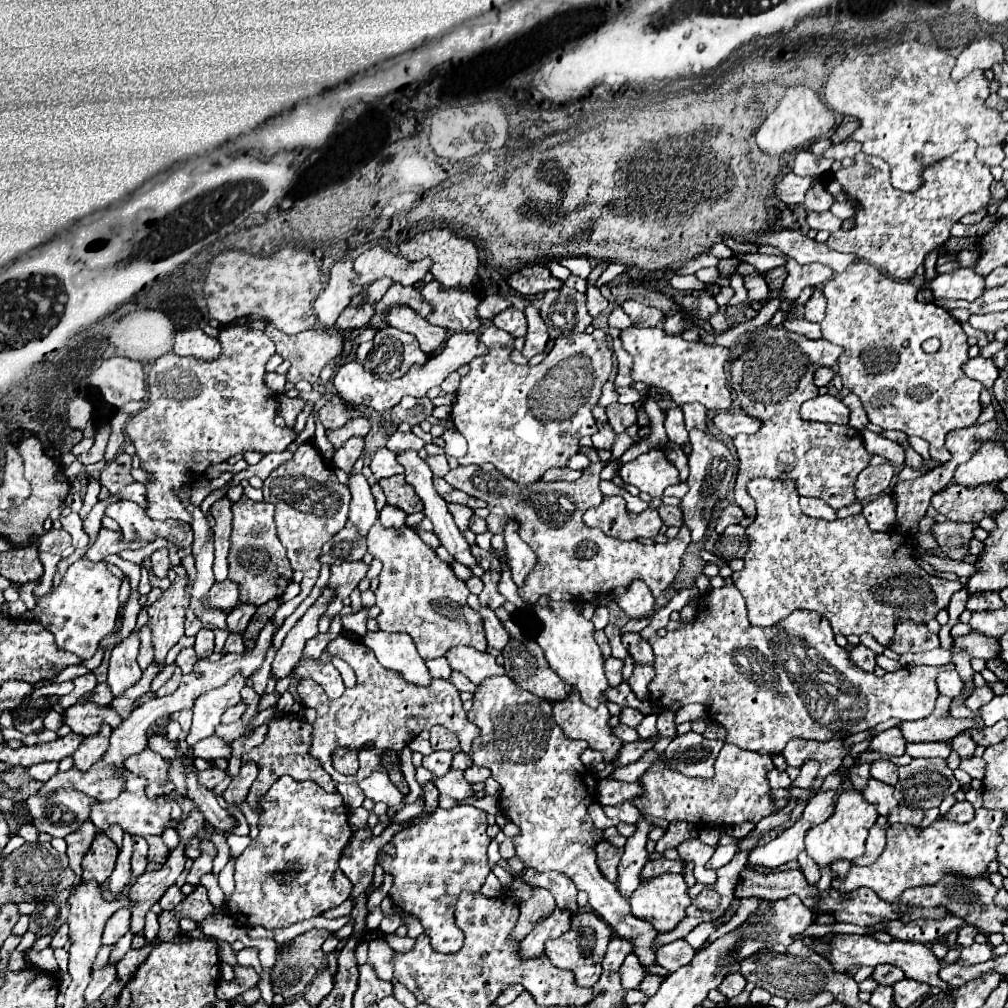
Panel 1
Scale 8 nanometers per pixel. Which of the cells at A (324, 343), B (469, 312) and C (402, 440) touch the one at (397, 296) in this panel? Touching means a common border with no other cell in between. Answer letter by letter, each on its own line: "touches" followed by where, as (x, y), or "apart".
A: apart
B: touches (427, 301)
C: apart

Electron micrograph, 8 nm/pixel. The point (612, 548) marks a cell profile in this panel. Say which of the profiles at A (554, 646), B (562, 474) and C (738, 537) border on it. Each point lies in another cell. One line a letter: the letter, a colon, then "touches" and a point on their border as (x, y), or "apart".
A: touches (564, 601)
B: touches (562, 480)
C: apart

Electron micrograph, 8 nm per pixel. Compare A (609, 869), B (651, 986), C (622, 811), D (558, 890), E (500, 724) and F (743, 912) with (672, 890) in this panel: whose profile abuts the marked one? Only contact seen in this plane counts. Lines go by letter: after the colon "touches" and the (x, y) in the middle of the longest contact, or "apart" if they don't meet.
A: apart
B: apart
C: apart
D: apart
E: touches (641, 918)
F: apart

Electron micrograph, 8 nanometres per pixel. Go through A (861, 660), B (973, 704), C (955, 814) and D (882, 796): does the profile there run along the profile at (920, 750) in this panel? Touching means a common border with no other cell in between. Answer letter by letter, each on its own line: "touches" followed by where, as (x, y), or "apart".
A: apart
B: apart
C: apart
D: apart

